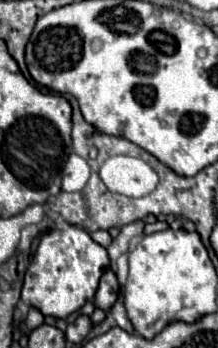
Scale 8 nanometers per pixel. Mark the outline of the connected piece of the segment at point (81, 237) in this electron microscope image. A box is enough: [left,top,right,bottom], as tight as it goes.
[21,225,111,319]

